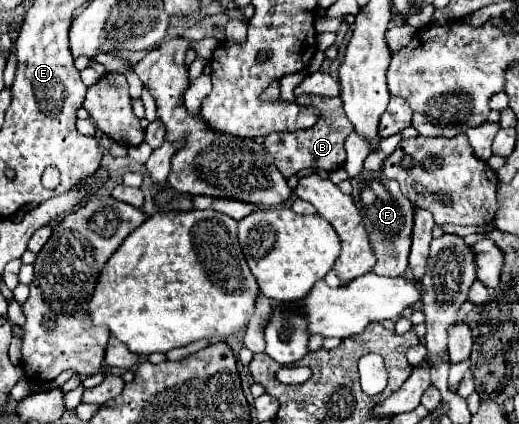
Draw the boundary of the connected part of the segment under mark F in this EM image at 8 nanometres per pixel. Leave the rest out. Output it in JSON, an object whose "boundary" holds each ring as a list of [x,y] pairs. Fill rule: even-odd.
{"boundary":[[[361,171],[351,179],[353,183],[353,199],[365,219],[365,229],[377,257],[373,273],[385,277],[403,275],[407,269],[409,249],[411,249],[411,233],[413,233],[413,203],[401,193],[399,183],[393,179],[385,179],[383,171]]]}

